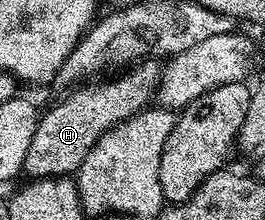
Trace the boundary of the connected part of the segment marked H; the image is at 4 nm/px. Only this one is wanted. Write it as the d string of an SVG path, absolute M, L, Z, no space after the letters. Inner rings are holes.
M155 58L146 59L117 74L120 75L117 79L108 79L105 83L88 81L69 90L61 103L54 104L37 118L30 149L24 158L23 174L32 179L50 179L68 177L79 171L82 161L86 161L86 153L94 149L105 131L134 117L153 102L161 70Z

